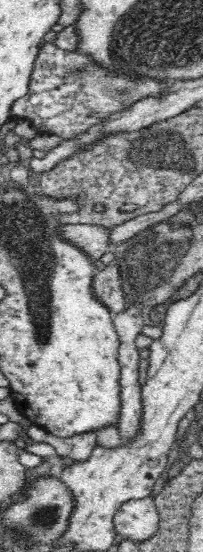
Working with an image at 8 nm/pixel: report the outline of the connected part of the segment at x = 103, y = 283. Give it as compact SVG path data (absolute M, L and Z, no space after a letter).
M112 263L102 271L97 271L92 279L92 289L97 301L105 304L112 315L125 311L127 301L120 284L118 267Z

